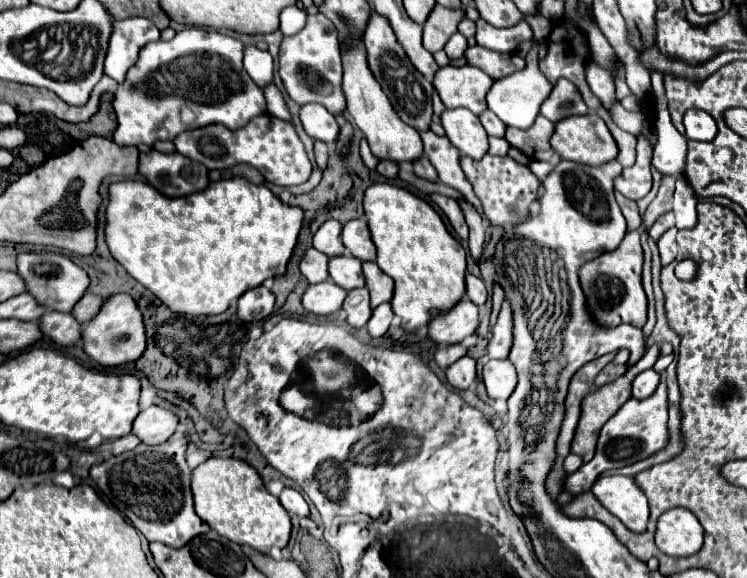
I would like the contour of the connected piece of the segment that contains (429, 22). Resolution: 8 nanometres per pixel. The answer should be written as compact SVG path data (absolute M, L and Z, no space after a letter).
M436 5L434 11L430 13L430 17L424 23L424 35L422 35L422 45L430 51L436 53L440 51L446 41L456 33L456 25L460 23L460 19L464 17L462 9L452 11L446 7Z

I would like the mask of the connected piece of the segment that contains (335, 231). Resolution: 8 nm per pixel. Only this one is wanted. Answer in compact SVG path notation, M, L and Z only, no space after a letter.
M326 221L314 235L314 249L322 251L328 257L346 255L346 247L340 241L342 225L338 221Z

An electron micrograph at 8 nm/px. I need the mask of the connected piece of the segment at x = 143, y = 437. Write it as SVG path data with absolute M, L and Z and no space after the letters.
M152 405L136 417L131 433L146 445L160 445L174 435L176 427L178 427L176 413Z

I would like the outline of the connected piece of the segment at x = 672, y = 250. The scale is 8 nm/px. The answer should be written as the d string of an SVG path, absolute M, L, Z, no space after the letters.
M676 229L666 231L660 241L658 241L658 249L660 249L660 259L662 259L662 267L670 265L676 259Z

